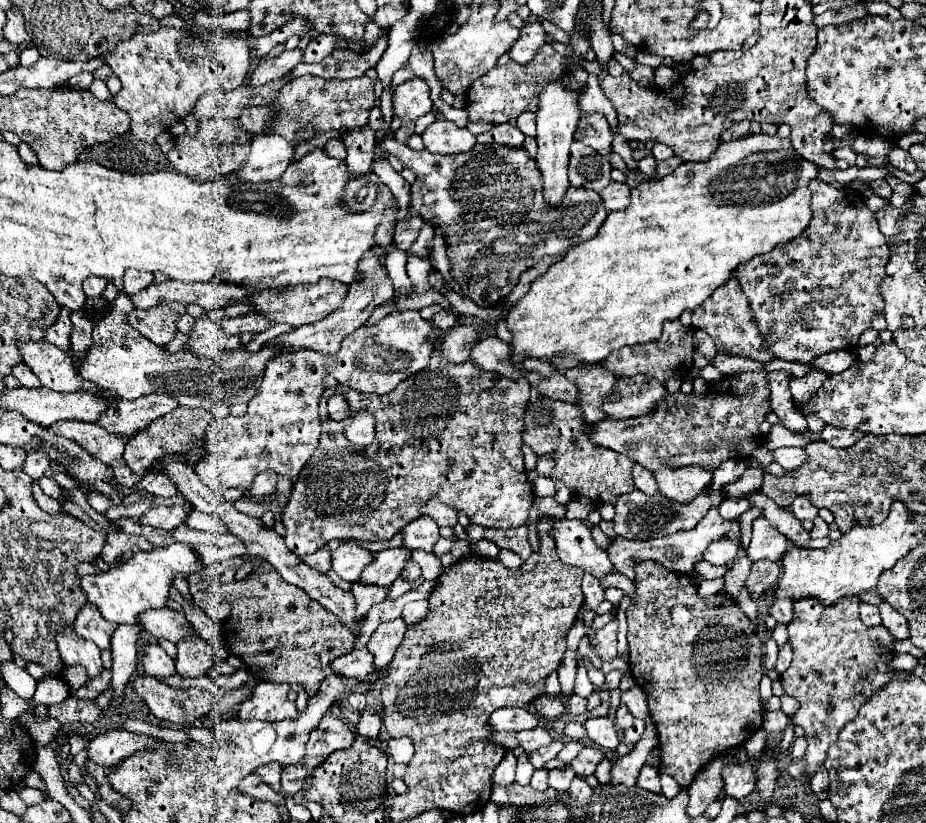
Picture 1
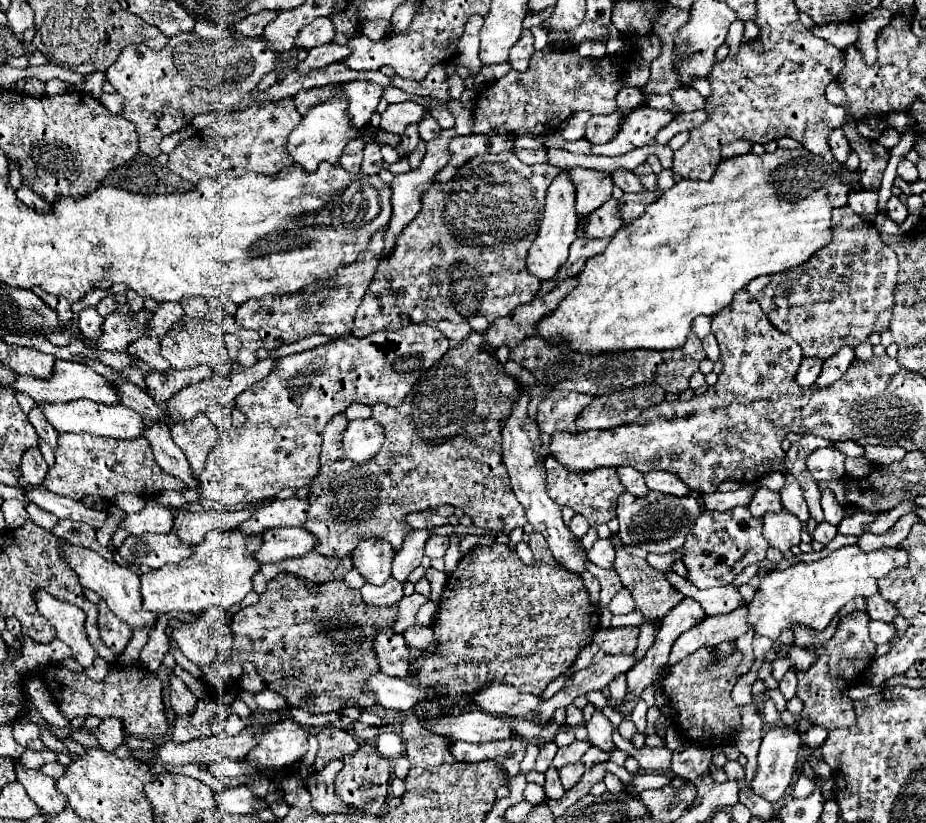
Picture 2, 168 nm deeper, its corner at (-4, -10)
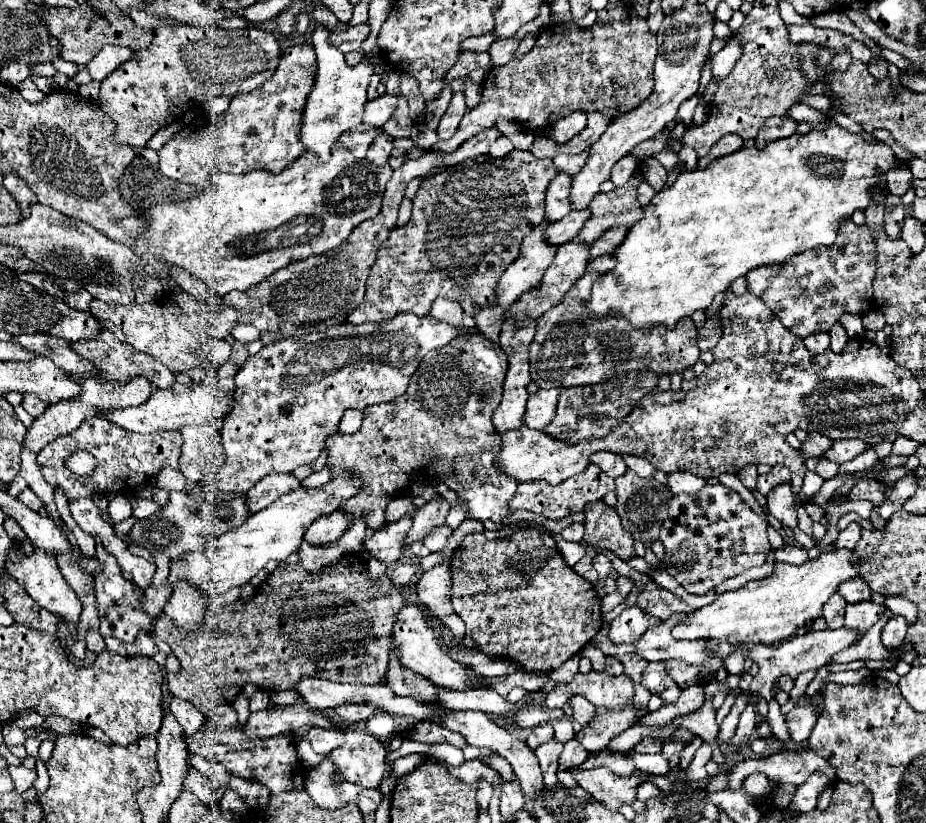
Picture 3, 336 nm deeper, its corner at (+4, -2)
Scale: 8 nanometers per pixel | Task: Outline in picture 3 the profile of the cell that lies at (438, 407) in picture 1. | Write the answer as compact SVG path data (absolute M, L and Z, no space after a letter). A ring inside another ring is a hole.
M466 333L446 347L430 351L420 361L420 367L412 375L404 395L396 397L394 401L364 409L364 423L354 435L336 433L326 441L326 447L330 451L326 465L332 467L332 475L336 477L342 471L356 471L364 479L364 487L360 489L360 493L348 499L342 509L350 511L354 519L366 517L368 527L372 531L380 531L382 527L386 527L384 509L390 501L390 495L406 491L418 479L432 479L434 473L438 473L436 477L440 477L458 497L466 499L468 517L480 521L490 519L494 523L502 523L508 519L508 501L516 493L518 483L508 475L498 473L494 467L494 461L500 453L500 435L496 435L496 429L492 427L492 411L500 405L502 383L508 369L506 353L502 349L498 353L496 349L500 347L496 347L484 335Z

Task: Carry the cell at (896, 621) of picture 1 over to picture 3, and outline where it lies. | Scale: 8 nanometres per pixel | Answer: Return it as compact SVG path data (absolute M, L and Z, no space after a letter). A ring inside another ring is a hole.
M860 577L856 579L850 579L848 583L842 583L840 585L840 591L838 591L846 603L860 603L860 601L870 601L870 587L866 581L862 581Z

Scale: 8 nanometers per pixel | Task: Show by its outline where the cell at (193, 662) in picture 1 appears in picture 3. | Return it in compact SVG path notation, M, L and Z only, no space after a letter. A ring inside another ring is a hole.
M180 583L176 591L170 595L164 613L182 629L194 631L200 627L204 615L206 615L206 605L210 603L210 595L200 595L200 591L192 591L188 583Z

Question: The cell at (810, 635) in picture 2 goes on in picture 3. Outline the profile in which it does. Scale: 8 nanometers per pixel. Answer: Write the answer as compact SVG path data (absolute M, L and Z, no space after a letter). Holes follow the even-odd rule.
M832 595L826 601L822 617L828 623L828 629L840 629L840 627L844 627L844 607L846 607L846 601L840 595Z

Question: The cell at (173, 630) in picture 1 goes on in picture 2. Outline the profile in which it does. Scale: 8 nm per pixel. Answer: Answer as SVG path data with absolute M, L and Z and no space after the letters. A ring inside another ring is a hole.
M64 543L62 547L62 559L68 561L68 565L78 573L80 577L80 583L82 587L88 587L96 593L102 595L102 599L108 603L108 607L112 609L112 613L128 623L132 629L142 629L142 627L156 627L158 623L158 615L156 613L148 613L142 609L142 597L140 597L140 581L138 581L138 575L132 573L128 567L122 567L118 563L110 563L110 561L104 561L100 555L96 555L94 551L88 551L88 549L82 549L82 547L76 547L76 545L70 545L70 543Z

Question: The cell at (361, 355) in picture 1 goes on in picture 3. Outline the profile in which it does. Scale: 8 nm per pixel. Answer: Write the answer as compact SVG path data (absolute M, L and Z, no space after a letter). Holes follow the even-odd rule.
M402 313L402 315L396 315L392 319L386 319L382 323L362 323L362 325L350 325L350 323L342 323L342 325L334 325L334 327L328 327L326 331L322 333L310 333L306 337L292 337L292 339L284 339L284 341L278 341L278 343L270 343L266 347L262 347L258 353L250 355L246 359L246 365L240 367L238 375L234 377L236 381L236 405L234 405L234 411L226 417L224 421L224 429L222 429L222 443L224 443L224 449L226 449L226 463L220 467L220 469L212 469L208 467L206 471L206 477L204 481L216 481L218 487L222 491L238 491L238 493L246 493L250 491L260 479L264 479L266 475L272 475L272 473L292 473L296 467L300 465L306 465L306 463L314 463L320 455L320 451L324 449L324 441L334 435L338 431L338 423L344 415L346 409L366 409L370 405L378 405L378 403L388 403L396 397L400 397L406 387L408 387L408 381L410 377L414 375L414 371L418 369L422 357L432 351L432 349L438 349L438 347L444 347L448 345L452 339L456 339L460 333L464 333L464 327L448 327L446 323L440 323L432 317L418 317L418 315L412 315L412 313Z

